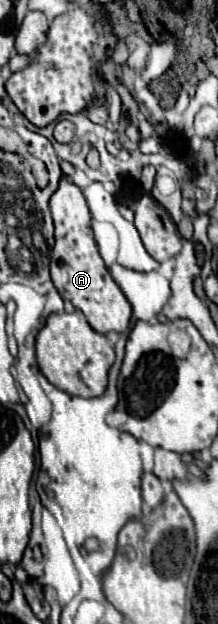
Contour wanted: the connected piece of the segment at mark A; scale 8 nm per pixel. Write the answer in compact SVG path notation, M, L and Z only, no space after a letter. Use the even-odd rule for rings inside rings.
M62 178L58 190L50 198L50 210L55 227L50 274L56 290L86 316L88 324L96 332L126 332L130 326L132 306L128 304L118 284L112 280L102 256L98 254L90 226L90 212L82 190L68 178Z

